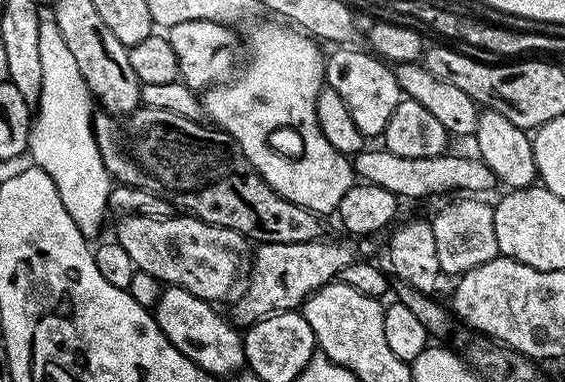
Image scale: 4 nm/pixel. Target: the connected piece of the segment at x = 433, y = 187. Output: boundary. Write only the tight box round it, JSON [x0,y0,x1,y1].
[354,147,497,200]

